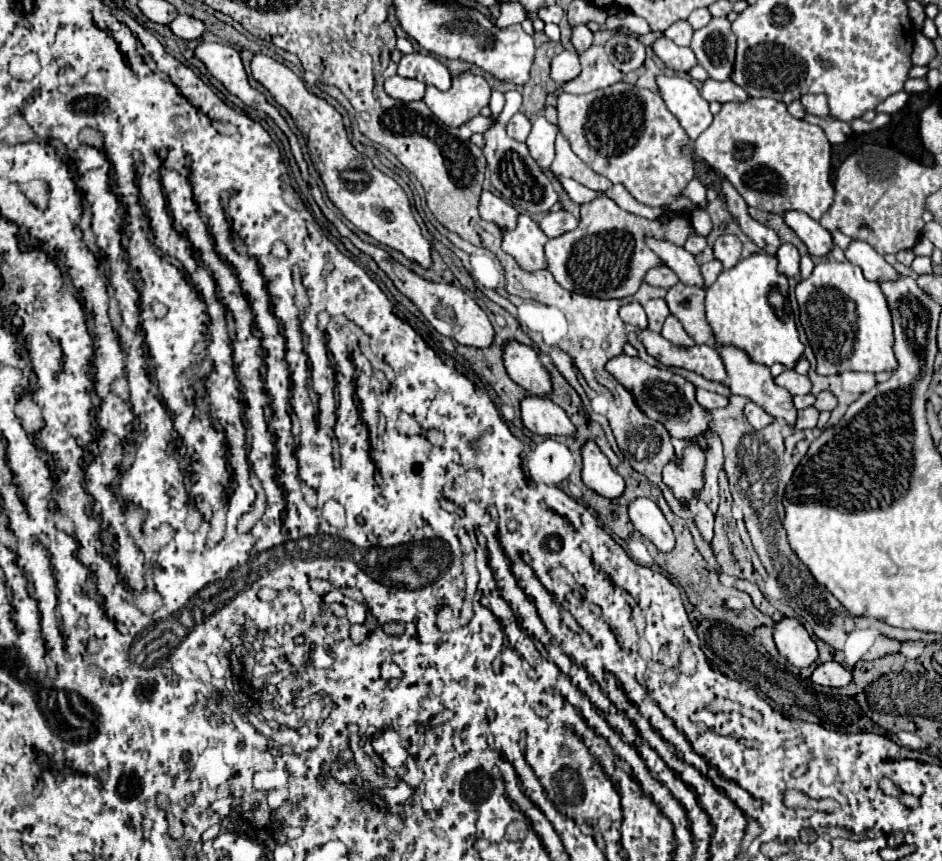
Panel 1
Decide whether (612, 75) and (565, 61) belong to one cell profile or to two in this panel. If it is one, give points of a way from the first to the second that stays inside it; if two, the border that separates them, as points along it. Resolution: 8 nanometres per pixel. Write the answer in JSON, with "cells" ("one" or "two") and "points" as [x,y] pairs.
{"cells":"two","points":[[560,86],[564,85],[564,82],[568,82],[568,80],[573,80],[580,74],[581,64],[578,54]]}

